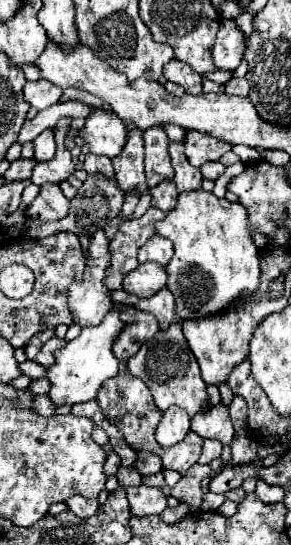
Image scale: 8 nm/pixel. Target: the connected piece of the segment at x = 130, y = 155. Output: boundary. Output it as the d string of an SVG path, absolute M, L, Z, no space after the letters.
M140 131L128 133L128 143L120 157L112 159L116 169L116 183L124 193L136 191L138 195L148 191L148 183L144 177L144 141Z

